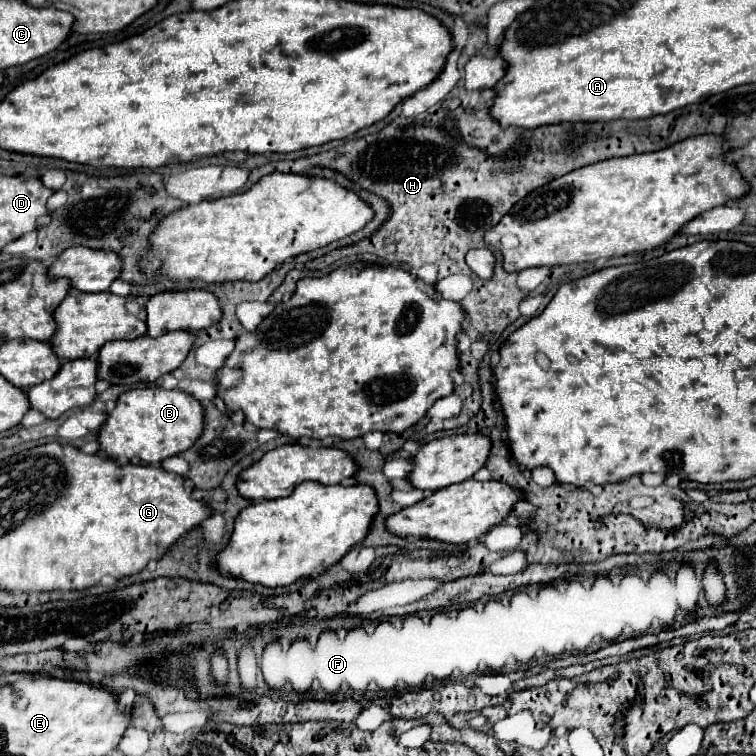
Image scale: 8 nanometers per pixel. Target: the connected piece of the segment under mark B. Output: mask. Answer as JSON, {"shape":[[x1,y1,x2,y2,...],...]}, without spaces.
{"shape":[[162,387,128,389,116,399,116,407,108,411,96,441,100,443,100,451,112,459,130,461,138,457,146,465,158,465,162,459,192,447,196,435,200,435,200,427,204,427,204,411,190,393,178,389,166,391]]}

